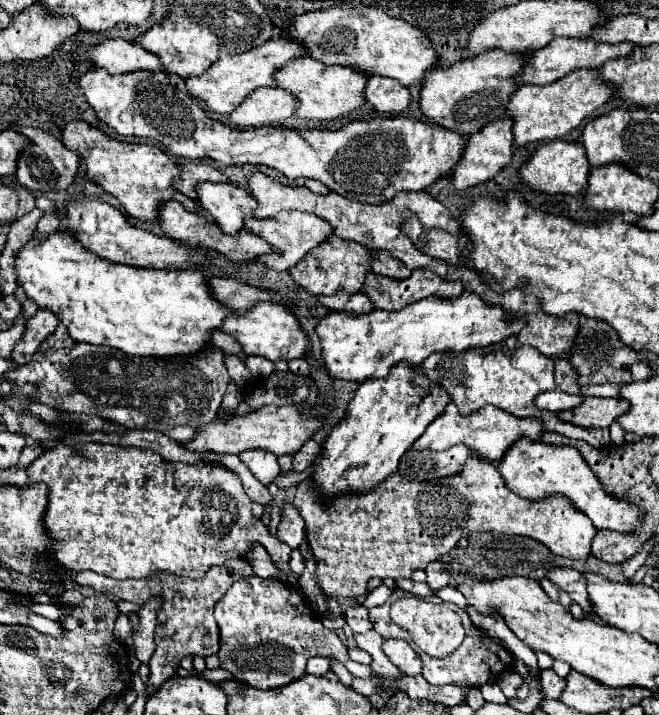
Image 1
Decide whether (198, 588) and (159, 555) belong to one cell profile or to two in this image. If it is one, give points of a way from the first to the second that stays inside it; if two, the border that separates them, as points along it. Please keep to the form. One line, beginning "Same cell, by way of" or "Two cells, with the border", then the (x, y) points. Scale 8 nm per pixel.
Two cells, with the border (128, 579), (147, 579), (147, 576), (152, 576), (159, 572), (170, 572), (185, 578), (201, 579), (209, 571), (209, 568), (222, 566), (227, 561)

